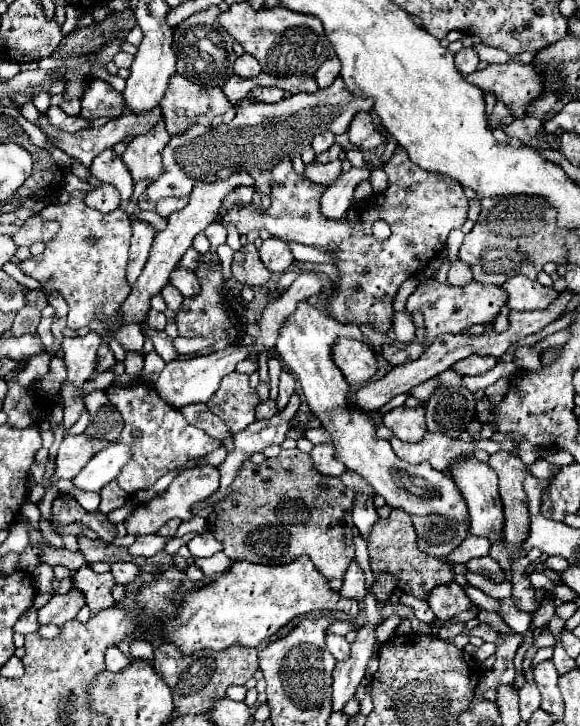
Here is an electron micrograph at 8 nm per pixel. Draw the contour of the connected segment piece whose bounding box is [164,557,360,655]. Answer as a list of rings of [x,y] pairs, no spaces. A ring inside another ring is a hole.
[[[298,557],[286,565],[254,565],[248,561],[236,561],[220,579],[184,595],[178,615],[164,627],[164,637],[176,643],[176,647],[186,655],[200,649],[222,651],[236,643],[258,647],[294,617],[312,611],[342,611],[356,617],[360,605],[356,599],[344,599],[334,591],[330,581],[324,579],[306,557]]]

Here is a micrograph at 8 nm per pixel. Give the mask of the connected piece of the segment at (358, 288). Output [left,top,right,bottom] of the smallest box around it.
[220,147,468,333]

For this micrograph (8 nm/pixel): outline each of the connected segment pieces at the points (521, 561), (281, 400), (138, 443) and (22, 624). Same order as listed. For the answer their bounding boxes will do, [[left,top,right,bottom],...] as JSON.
[[512,548,542,611],[276,371,296,411],[106,385,220,495],[14,607,38,635]]

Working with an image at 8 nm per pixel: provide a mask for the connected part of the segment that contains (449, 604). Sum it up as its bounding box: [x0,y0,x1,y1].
[428,583,470,621]

